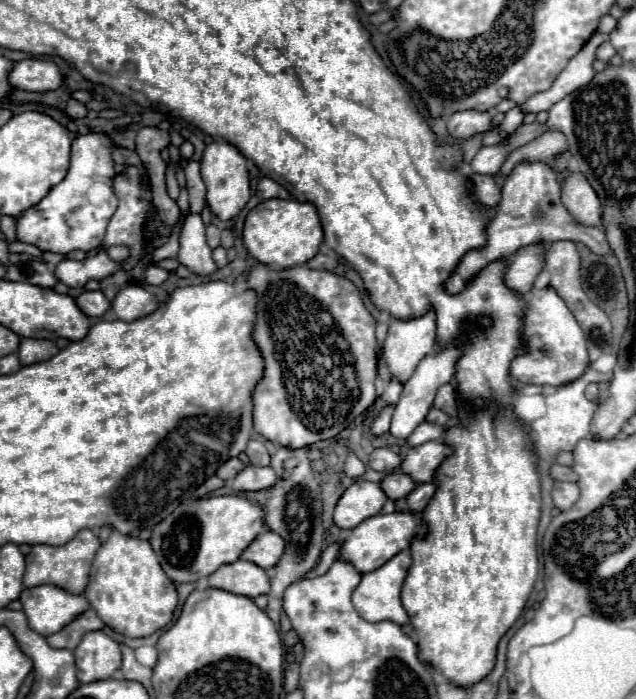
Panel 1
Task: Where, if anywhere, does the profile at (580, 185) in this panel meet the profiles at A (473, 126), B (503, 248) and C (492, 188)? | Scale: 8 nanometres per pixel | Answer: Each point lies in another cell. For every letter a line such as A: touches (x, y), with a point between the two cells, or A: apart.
A: apart
B: touches (569, 209)
C: apart

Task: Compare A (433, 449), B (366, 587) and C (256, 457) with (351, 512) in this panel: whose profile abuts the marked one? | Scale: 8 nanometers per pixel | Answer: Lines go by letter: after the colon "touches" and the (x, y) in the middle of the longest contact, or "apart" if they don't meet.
A: apart
B: apart
C: apart

